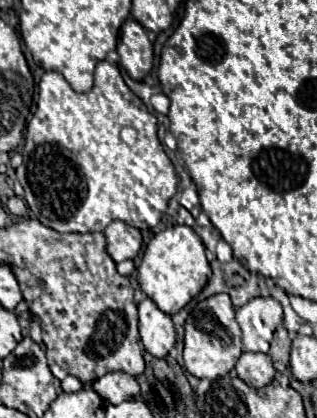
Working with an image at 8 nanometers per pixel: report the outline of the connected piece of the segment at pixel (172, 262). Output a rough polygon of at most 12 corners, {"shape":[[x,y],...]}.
{"shape":[[189,226],[151,238],[141,290],[177,314],[211,278]]}

